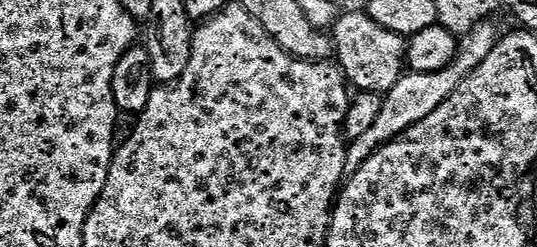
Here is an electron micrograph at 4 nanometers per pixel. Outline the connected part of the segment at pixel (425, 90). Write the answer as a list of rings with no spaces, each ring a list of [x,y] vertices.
[[[493,21],[479,23],[468,35],[460,40],[456,55],[439,70],[431,73],[402,74],[401,79],[395,86],[388,88],[387,94],[382,98],[379,117],[376,118],[371,129],[368,129],[367,133],[363,133],[362,136],[354,138],[348,144],[348,166],[353,169],[360,167],[361,162],[367,157],[371,157],[383,144],[396,139],[411,125],[423,121],[423,117],[435,113],[435,109],[439,109],[439,105],[443,105],[443,101],[447,101],[447,97],[451,97],[453,90],[484,61],[487,53],[497,43],[498,38],[499,30],[497,31]]]

